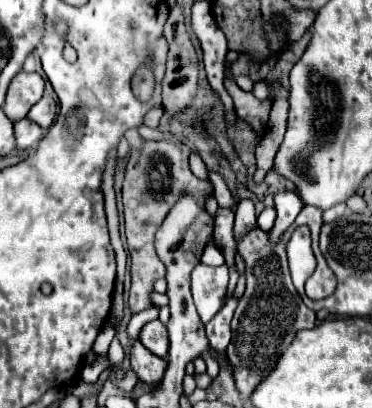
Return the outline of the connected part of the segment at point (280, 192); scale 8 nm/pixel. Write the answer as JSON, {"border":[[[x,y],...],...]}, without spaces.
{"border":[[[277,189],[273,193],[273,201],[275,201],[275,211],[277,211],[277,219],[271,233],[271,239],[279,239],[279,235],[283,235],[283,231],[295,221],[295,217],[299,215],[299,211],[303,209],[301,199],[297,197],[295,191],[291,189]]]}

